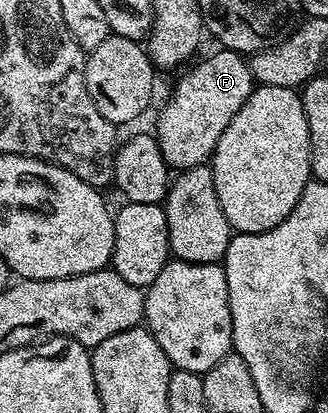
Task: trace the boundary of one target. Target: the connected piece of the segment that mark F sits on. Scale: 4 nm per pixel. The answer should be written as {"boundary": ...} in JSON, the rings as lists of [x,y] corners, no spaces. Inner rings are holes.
{"boundary":[[[224,48],[218,49],[218,51],[214,58],[205,58],[198,66],[190,65],[184,71],[186,74],[178,80],[173,95],[165,102],[165,111],[157,118],[155,137],[163,152],[163,160],[174,171],[180,172],[203,166],[212,159],[215,144],[219,144],[219,136],[223,136],[227,124],[231,124],[231,120],[235,120],[235,112],[239,112],[239,108],[243,108],[247,96],[251,96],[251,92],[255,88],[253,73],[246,55],[237,54],[234,50]]]}

